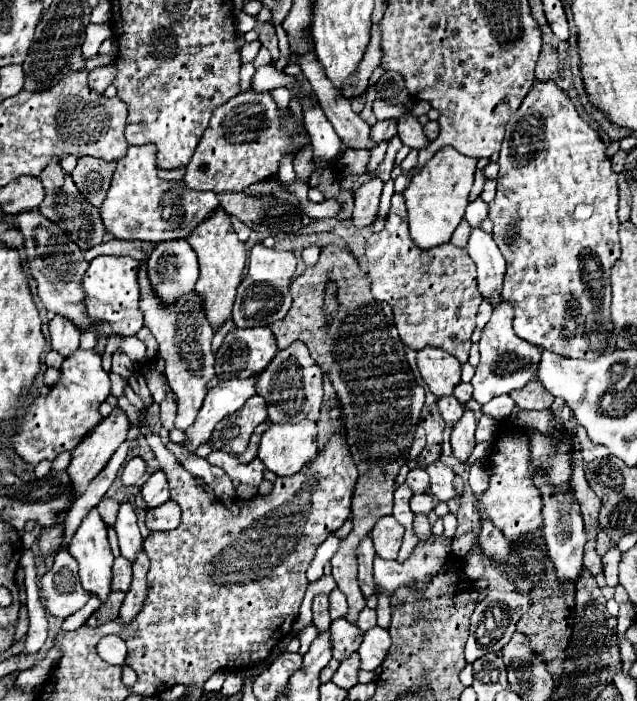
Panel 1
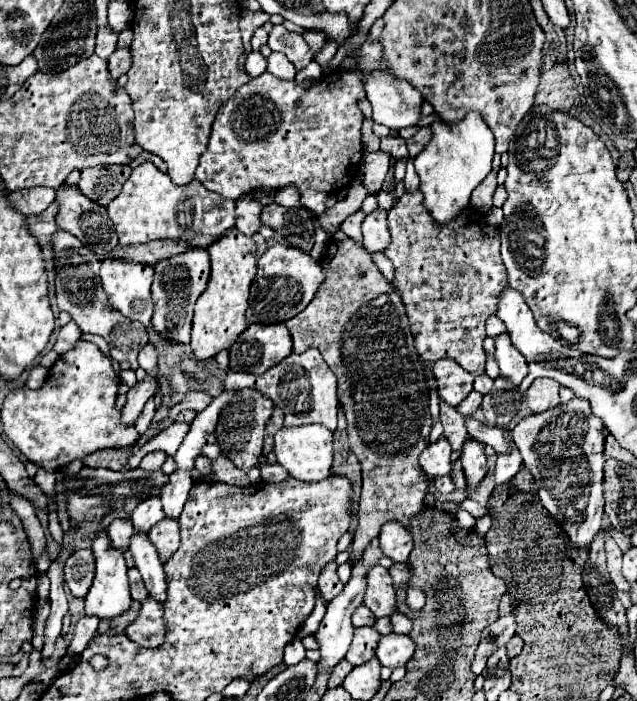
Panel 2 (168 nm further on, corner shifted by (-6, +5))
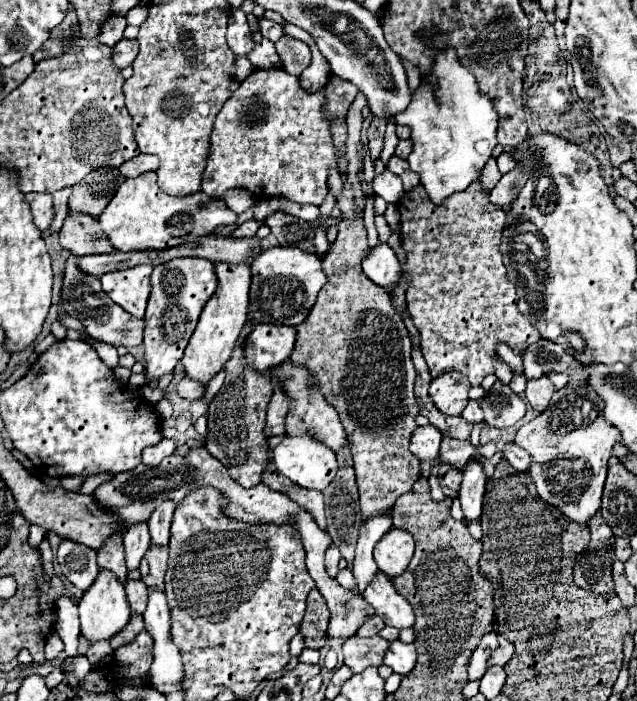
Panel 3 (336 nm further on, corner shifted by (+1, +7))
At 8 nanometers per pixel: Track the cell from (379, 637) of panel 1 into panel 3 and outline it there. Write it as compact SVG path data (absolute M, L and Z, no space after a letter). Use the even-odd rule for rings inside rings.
M392 641L386 655L384 655L384 665L392 667L400 675L406 675L416 665L414 645L412 643L402 643L402 641Z

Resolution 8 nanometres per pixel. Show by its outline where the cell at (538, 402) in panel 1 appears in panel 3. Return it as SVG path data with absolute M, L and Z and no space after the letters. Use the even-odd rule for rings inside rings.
M548 377L528 381L526 391L524 391L528 403L534 407L536 413L542 413L548 407L552 393L554 393L554 385L552 385L552 381Z

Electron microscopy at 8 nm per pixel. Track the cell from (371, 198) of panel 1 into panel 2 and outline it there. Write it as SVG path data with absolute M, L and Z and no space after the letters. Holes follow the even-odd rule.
M377 209L369 213L363 221L363 247L369 253L383 253L389 245L389 227L387 227L387 213Z

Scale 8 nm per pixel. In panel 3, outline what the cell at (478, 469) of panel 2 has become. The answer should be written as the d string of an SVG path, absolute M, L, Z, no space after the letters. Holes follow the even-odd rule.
M470 459L462 469L462 485L458 491L458 499L462 503L462 511L466 519L478 519L482 513L482 497L484 497L484 467L478 459Z

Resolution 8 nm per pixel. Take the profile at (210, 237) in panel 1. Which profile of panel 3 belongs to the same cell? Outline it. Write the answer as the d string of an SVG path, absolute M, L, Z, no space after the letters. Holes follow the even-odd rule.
M248 261L242 263L214 263L216 267L216 277L218 277L218 287L214 295L206 301L198 325L188 341L188 347L182 357L182 367L188 377L208 383L212 375L216 375L224 363L232 357L234 345L240 337L240 331L246 325L248 319L248 289L250 289L250 265Z

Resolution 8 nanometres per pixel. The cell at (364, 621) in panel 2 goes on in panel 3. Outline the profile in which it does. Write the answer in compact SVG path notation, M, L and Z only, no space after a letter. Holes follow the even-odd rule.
M372 615L358 627L358 635L360 637L372 637L380 631L380 627L384 627L384 621L378 615Z

